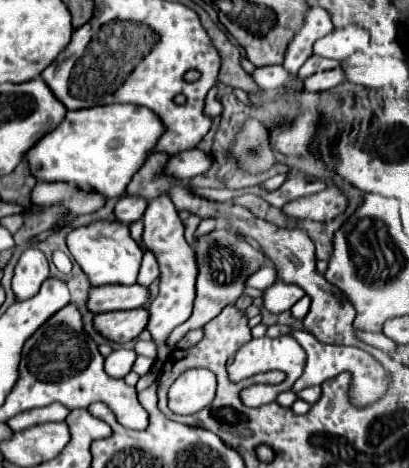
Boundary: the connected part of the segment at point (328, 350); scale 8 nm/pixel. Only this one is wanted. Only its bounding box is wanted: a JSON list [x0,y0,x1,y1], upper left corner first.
[292,331,390,408]

